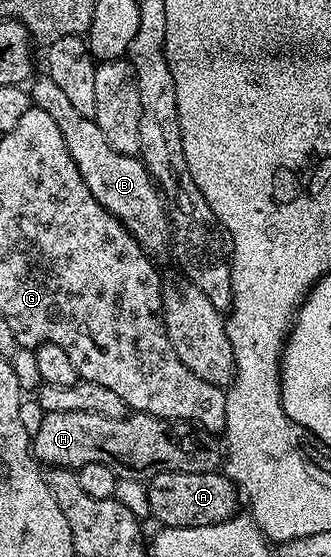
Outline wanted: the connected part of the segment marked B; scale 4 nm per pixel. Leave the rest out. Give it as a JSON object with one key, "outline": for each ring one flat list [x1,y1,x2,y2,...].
{"outline":[[46,75,36,76,30,82,29,92,34,108,49,111,53,115,53,123,61,127,61,139,65,139,65,147,69,147,69,155,73,163,77,163,77,171,89,187,93,199,105,207,114,217,126,227,137,239,137,243,149,255,163,253,172,248,171,223,165,198,159,191,159,186,149,175,149,171,138,157,122,157,109,143,105,143,105,135,101,135,101,127,97,127,94,117,81,115,73,102,61,92,61,87,53,83]]}

